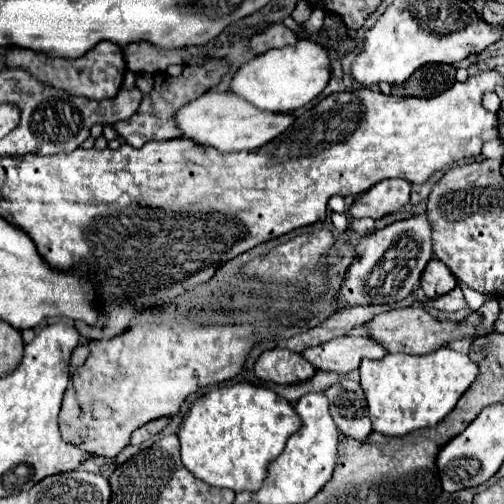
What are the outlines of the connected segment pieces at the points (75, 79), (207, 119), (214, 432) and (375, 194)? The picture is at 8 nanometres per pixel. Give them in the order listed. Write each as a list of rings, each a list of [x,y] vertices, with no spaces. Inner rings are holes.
[[[102,41],[94,49],[90,49],[84,57],[78,59],[60,59],[60,57],[48,57],[44,53],[34,53],[30,49],[20,49],[20,47],[10,47],[6,51],[6,65],[12,69],[24,69],[32,77],[36,77],[40,83],[50,85],[54,89],[66,91],[76,97],[86,97],[86,99],[112,99],[116,97],[118,89],[122,87],[124,73],[126,73],[126,61],[122,47]]]
[[[204,93],[198,99],[184,105],[174,115],[174,123],[180,129],[182,137],[192,139],[198,145],[214,147],[218,151],[252,151],[272,141],[288,129],[294,121],[292,115],[280,113],[260,113],[256,107],[232,97],[232,93]]]
[[[236,383],[232,387],[214,389],[192,403],[188,415],[184,417],[178,429],[182,463],[196,479],[212,487],[226,487],[232,489],[234,493],[240,491],[254,493],[262,487],[264,479],[268,477],[268,465],[282,453],[288,437],[296,433],[298,427],[300,427],[300,419],[294,415],[294,407],[286,399],[278,397],[268,389],[252,387],[250,383]]]
[[[384,179],[362,193],[350,207],[350,215],[380,219],[388,213],[396,213],[410,201],[410,183],[404,179]]]

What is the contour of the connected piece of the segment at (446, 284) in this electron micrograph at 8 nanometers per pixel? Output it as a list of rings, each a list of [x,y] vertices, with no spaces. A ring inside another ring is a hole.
[[[432,259],[422,273],[420,287],[424,289],[426,297],[436,299],[436,297],[450,293],[456,287],[456,277],[452,275],[452,271],[442,261]]]

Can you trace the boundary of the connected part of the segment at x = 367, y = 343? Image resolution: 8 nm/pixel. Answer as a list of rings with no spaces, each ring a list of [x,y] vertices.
[[[336,337],[322,345],[308,347],[302,355],[318,371],[332,371],[342,377],[358,369],[364,357],[382,359],[386,355],[386,349],[382,349],[370,337]]]

